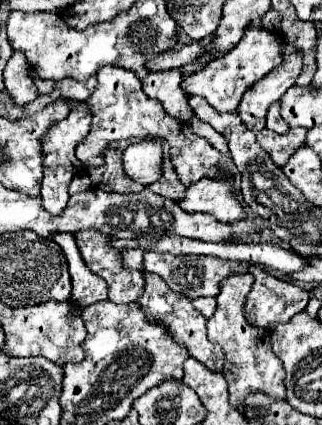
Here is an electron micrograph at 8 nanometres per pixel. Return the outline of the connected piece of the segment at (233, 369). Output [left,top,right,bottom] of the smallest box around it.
[207,274,285,408]

